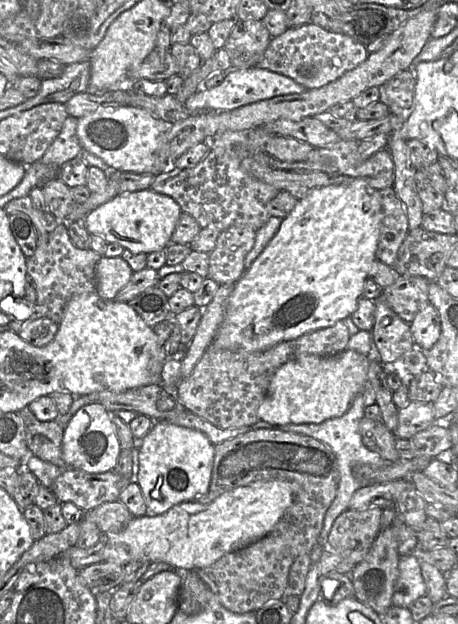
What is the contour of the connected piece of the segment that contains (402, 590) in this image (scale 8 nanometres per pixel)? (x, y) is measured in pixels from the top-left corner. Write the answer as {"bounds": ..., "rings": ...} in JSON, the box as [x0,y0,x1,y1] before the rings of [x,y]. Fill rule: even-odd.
{"bounds":[392,555,427,608],"rings":[[[415,555],[400,557],[392,605],[409,608],[414,601],[426,595],[427,588],[418,557]]]}

